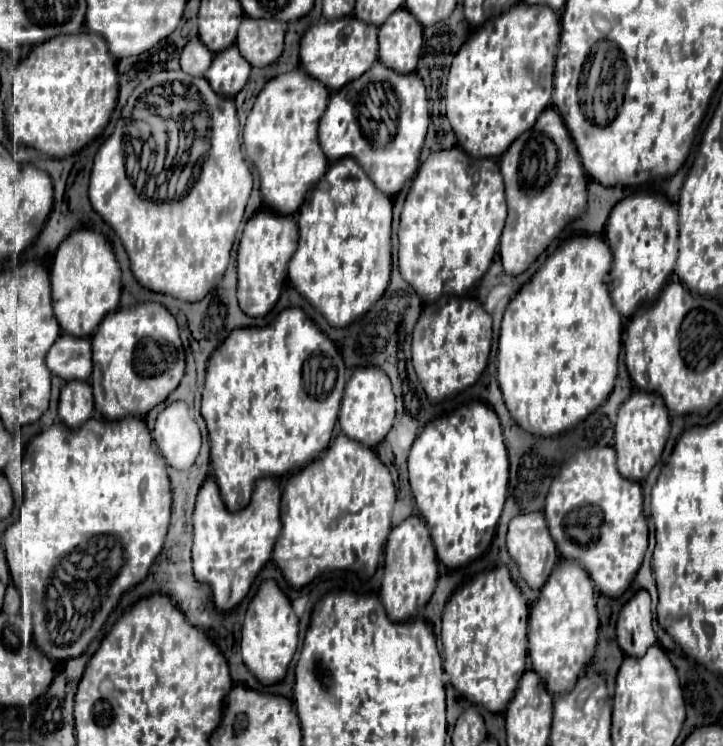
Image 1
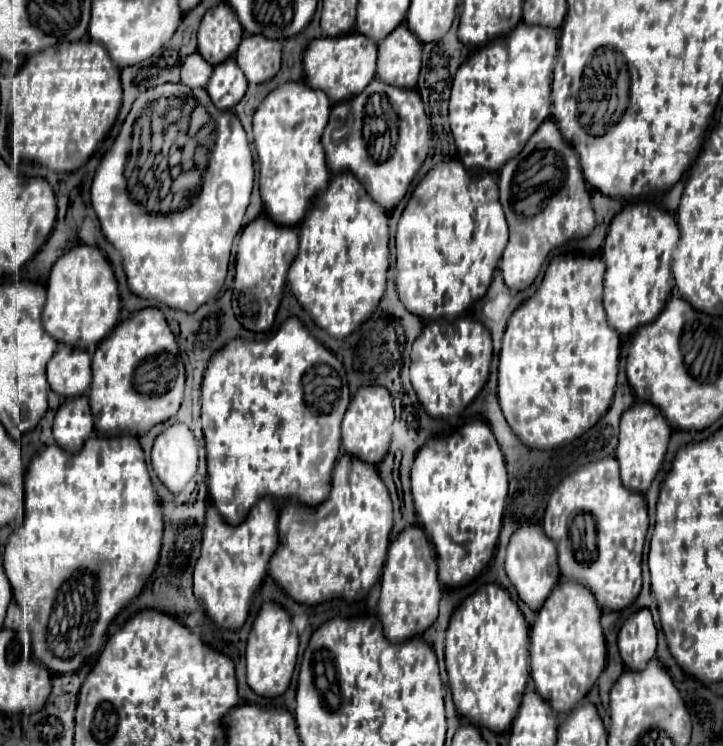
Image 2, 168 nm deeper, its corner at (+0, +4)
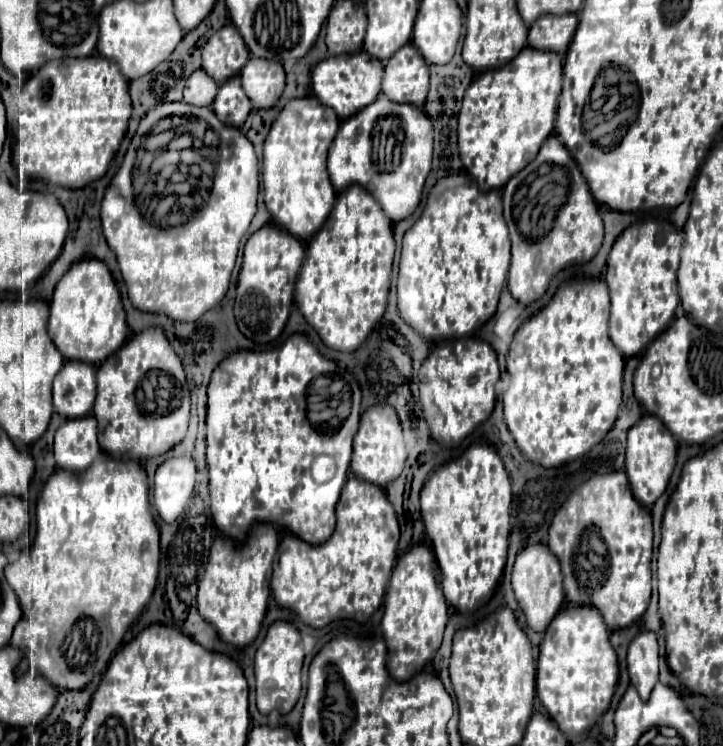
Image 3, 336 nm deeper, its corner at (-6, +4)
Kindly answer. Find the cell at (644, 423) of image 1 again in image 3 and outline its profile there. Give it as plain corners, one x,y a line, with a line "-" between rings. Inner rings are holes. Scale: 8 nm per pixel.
643,415
639,419
639,423
629,429
625,471
629,477
633,497
643,507
653,507
655,501
665,493
669,477
673,473
673,467
675,467
675,455
677,455
677,441
671,437
671,433
663,425
663,421
659,421
657,417

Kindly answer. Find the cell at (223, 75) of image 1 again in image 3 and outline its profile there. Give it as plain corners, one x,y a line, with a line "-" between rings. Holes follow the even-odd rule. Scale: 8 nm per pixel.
233,77
231,81
227,81
227,85
219,87
219,93
211,107
223,125
237,127
237,129
243,127
251,111
251,101
247,101
239,77

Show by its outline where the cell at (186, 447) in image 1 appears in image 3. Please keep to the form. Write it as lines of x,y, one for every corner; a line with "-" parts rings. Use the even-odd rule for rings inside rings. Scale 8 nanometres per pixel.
189,457
165,461
155,473
153,503
165,523
173,523
187,507
195,485
195,463

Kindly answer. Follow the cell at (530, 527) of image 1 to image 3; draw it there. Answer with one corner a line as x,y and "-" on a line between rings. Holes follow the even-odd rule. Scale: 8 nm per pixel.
529,545
519,551
513,567
513,593
527,619
527,627
537,633
545,633
547,625
563,607
563,575
559,569
557,557
547,549
547,545

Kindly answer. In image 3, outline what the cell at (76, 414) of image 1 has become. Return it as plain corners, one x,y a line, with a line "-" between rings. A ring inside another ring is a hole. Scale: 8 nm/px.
95,417
65,421
55,433
55,463
63,471
85,471
101,455

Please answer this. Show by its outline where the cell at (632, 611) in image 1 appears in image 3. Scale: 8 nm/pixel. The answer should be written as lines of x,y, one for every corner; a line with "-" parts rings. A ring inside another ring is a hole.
645,631
633,639
627,653
631,685
637,689
643,701
649,699
653,687
659,681
657,671
657,637
651,631

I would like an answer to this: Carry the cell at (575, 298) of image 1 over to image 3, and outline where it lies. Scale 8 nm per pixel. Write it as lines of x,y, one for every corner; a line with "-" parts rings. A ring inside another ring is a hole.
583,279
563,283
555,297
515,333
507,355
507,373
511,385
503,397
505,423
519,451
533,463
551,469
571,463
589,453
613,427
621,407
623,357
607,333
609,327
609,291
603,279

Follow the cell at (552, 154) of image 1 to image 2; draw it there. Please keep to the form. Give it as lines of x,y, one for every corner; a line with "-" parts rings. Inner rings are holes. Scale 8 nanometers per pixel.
553,119
543,121
523,151
501,167
499,191
509,223
509,243
501,255
499,269
511,289
529,287
553,247
563,245
567,239
585,237
595,227
591,193
585,185
577,151
561,137

